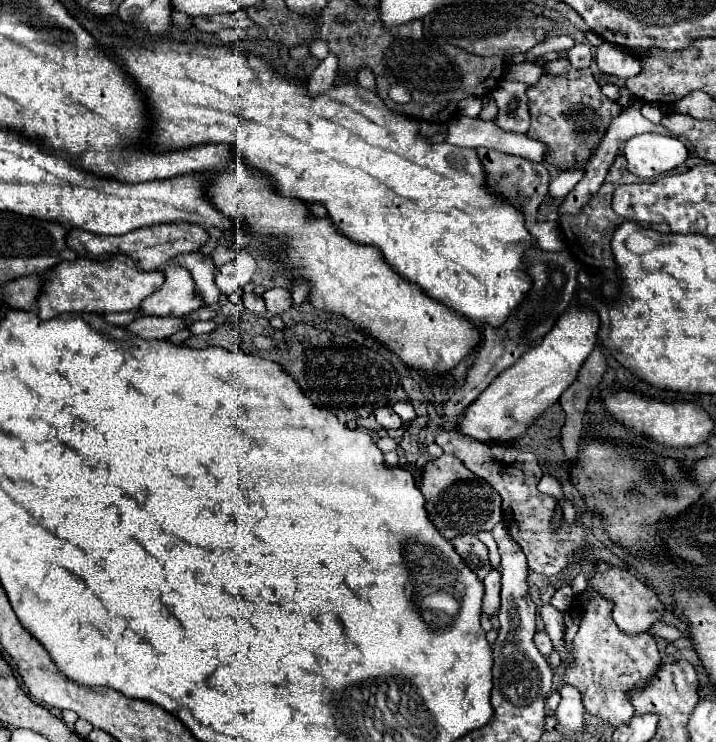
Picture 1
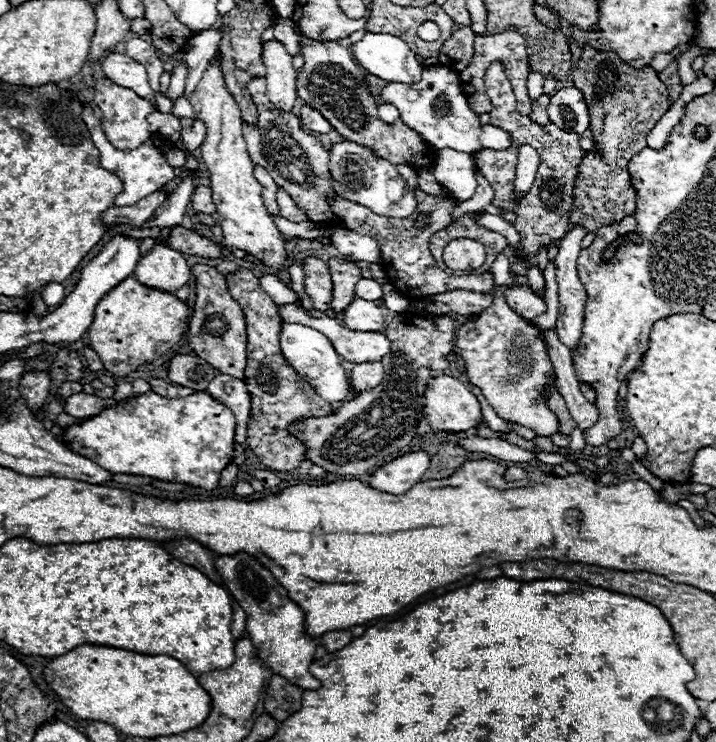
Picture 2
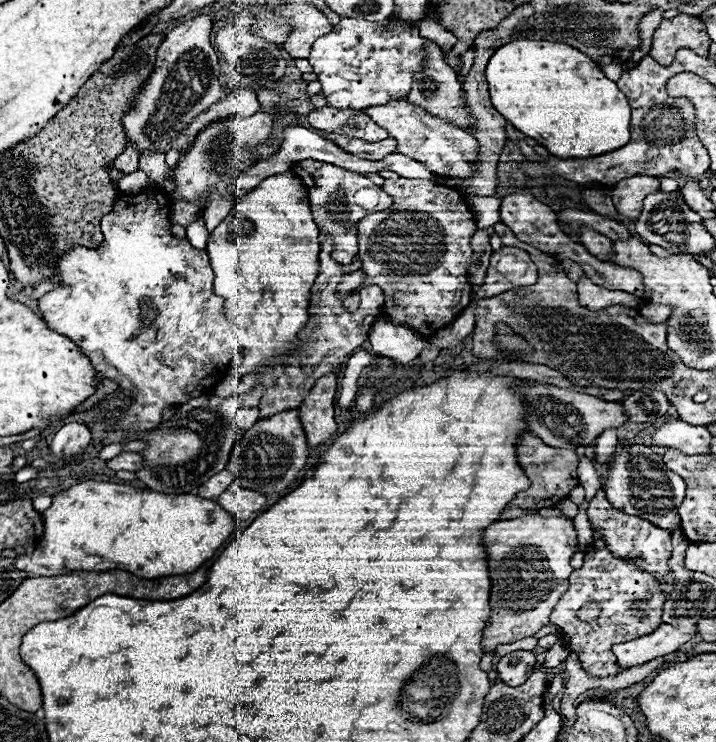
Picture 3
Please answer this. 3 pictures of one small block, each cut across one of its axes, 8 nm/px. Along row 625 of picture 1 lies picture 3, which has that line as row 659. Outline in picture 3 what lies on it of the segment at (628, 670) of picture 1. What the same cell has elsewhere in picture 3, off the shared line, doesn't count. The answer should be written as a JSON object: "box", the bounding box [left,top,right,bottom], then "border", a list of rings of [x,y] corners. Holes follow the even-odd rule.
{"box":[550,548,666,676],"border":[[[590,548],[584,554],[582,568],[570,574],[570,588],[560,598],[550,614],[550,624],[562,628],[562,638],[572,652],[580,656],[582,668],[592,676],[616,676],[620,666],[616,666],[616,656],[612,654],[612,644],[628,642],[656,630],[662,622],[662,604],[666,602],[660,590],[662,582],[650,572],[636,566],[636,560],[620,558],[606,548]],[[586,602],[598,602],[602,606],[602,616],[594,622],[582,622],[576,618],[576,610]]]}

